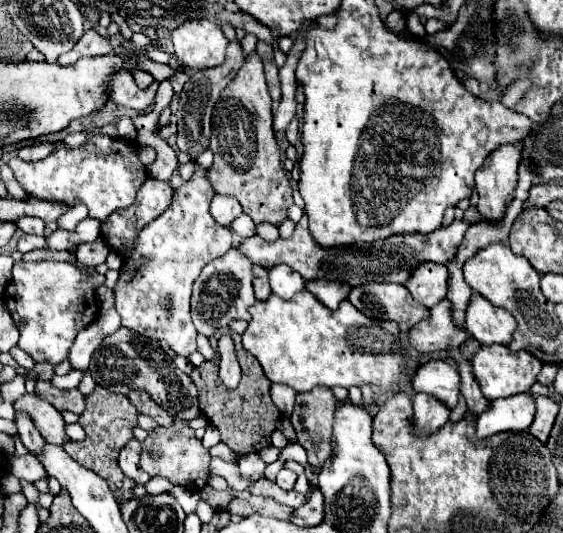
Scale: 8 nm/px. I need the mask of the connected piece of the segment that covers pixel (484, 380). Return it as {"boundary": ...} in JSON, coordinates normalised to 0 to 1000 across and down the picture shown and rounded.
{"boundary":[[[856,647],[838,666],[838,692],[842,707],[853,719],[853,730],[863,749],[888,749],[888,745],[909,745],[920,737],[934,737],[948,719],[963,692],[963,677],[945,670],[934,659],[909,659],[899,647]]]}

